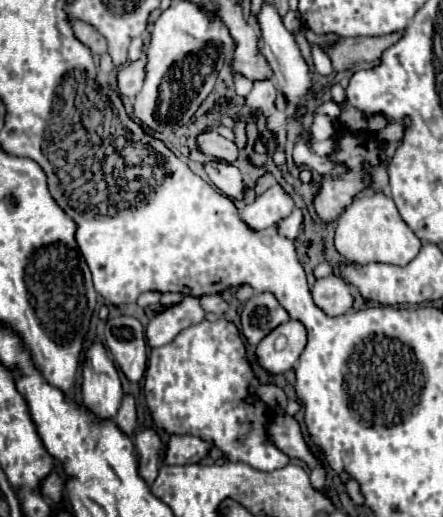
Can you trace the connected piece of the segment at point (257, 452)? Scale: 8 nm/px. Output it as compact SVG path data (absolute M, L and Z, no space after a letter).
M202 320L186 330L182 330L170 344L152 348L146 368L146 406L150 410L154 428L164 430L166 434L192 434L206 442L212 442L222 454L226 462L242 462L250 468L270 472L282 468L290 462L290 458L274 446L268 438L268 424L272 420L270 406L262 402L258 396L250 394L250 388L256 388L260 382L246 358L246 348L240 338L238 328L228 320L208 322Z

